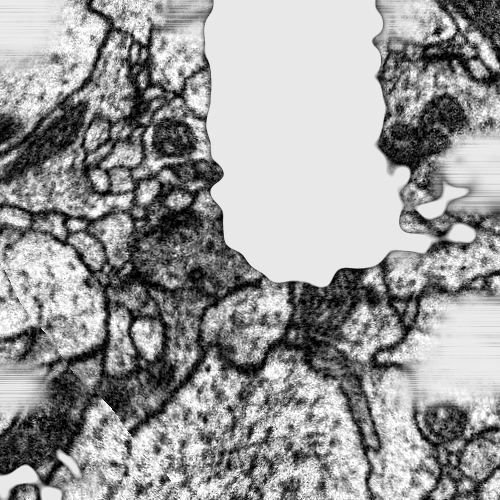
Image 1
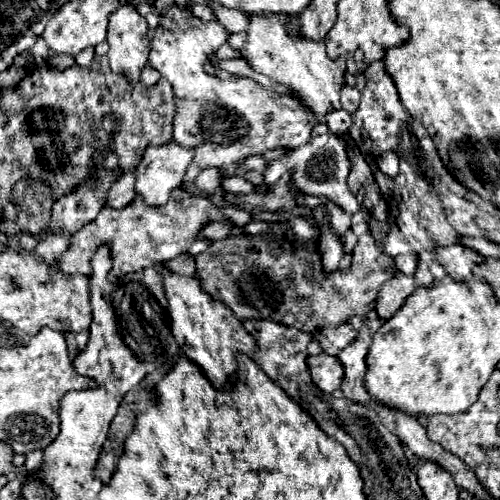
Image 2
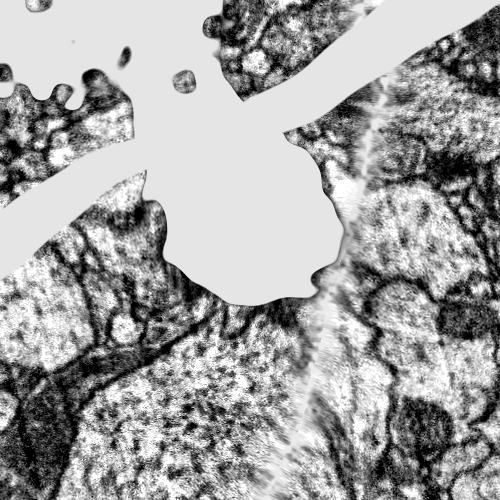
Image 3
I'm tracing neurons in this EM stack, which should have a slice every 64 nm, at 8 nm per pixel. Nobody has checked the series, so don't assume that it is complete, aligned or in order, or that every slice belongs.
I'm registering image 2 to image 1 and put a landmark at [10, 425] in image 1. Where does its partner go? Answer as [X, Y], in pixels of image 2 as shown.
[428, 496]

